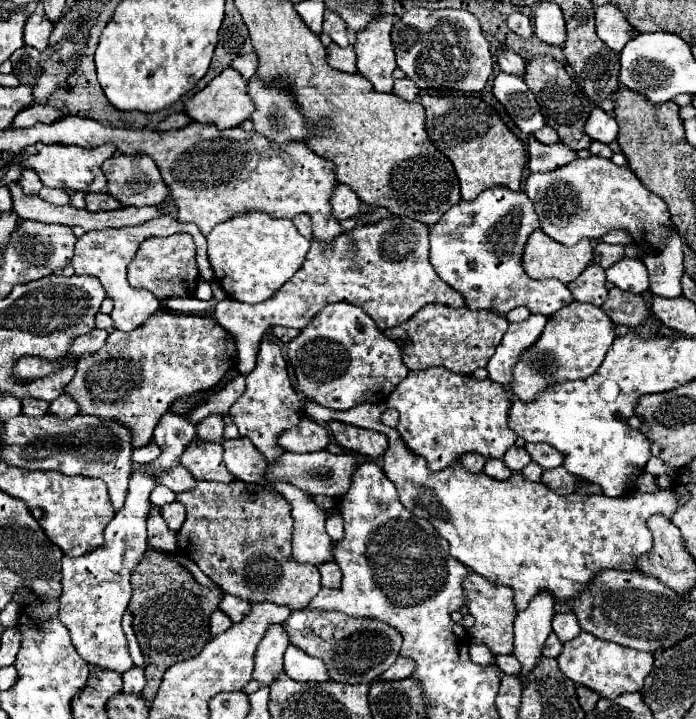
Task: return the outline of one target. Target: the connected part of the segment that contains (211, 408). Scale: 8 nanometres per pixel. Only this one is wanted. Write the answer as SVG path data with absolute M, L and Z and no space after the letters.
M239 374L239 376L233 378L229 384L225 384L219 392L215 392L207 402L191 408L185 418L187 418L189 422L193 420L193 424L199 424L201 420L205 420L205 418L211 416L211 414L227 416L231 404L243 394L243 390L245 390L245 376Z

